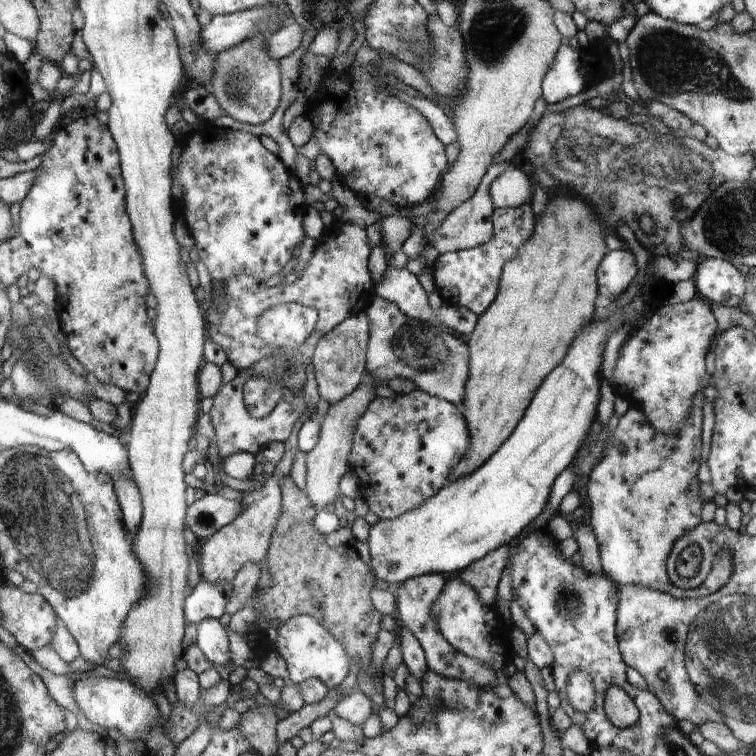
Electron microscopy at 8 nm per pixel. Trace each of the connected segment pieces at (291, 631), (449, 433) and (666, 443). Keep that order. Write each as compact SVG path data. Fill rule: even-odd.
M294 615L278 628L276 642L266 640L265 643L267 643L267 651L274 650L278 656L284 658L289 677L296 685L316 677L331 689L338 686L350 672L351 662L345 651L346 647L313 616Z
M415 389L408 394L378 397L359 421L354 435L353 452L350 455L352 470L361 482L359 494L366 500L369 511L381 519L396 519L400 515L416 511L450 483L451 471L468 452L471 432L462 410L450 401L430 396Z
M697 392L687 424L676 435L667 435L655 429L640 408L631 405L614 430L615 445L589 476L589 522L599 544L603 572L618 585L641 584L678 599L697 599L715 593L729 579L730 553L720 558L720 574L709 574L702 588L698 586L704 580L698 578L670 578L668 558L673 544L700 524L704 504L696 476L702 448L702 406L704 393ZM616 445L624 445L625 451Z

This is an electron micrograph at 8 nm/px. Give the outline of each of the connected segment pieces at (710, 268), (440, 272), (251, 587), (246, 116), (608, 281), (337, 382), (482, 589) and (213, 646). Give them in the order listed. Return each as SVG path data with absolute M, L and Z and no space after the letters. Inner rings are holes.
M714 257L701 259L693 279L698 296L708 302L727 307L740 306L744 282L747 281L730 261Z
M529 202L516 208L497 208L493 212L492 219L493 236L488 243L473 249L445 252L439 255L431 266L434 286L444 302L467 308L477 317L484 315L496 299L504 262L516 254L516 250L530 238L534 228L534 212Z
M247 563L237 572L237 576L232 582L232 592L225 606L225 612L231 617L244 607L244 602L257 592L258 578L260 578L261 568L256 563Z
M266 23L240 44L219 52L215 58L210 90L218 101L223 114L248 124L264 124L280 106L283 95L280 60L269 55L267 39L283 24Z
M619 249L610 252L610 256L606 256L606 264L602 264L602 272L598 272L601 293L616 299L638 273L639 266L631 250Z
M364 313L349 317L320 338L313 354L314 374L320 398L330 405L344 399L363 381L369 335L369 318Z
M504 546L489 553L484 559L469 564L460 572L460 580L468 583L485 605L495 602L499 580L511 556L512 547Z
M206 617L197 624L196 644L201 648L205 657L219 671L220 667L226 670L235 669L232 662L232 653L228 645L228 635L226 629L219 623L219 619Z

